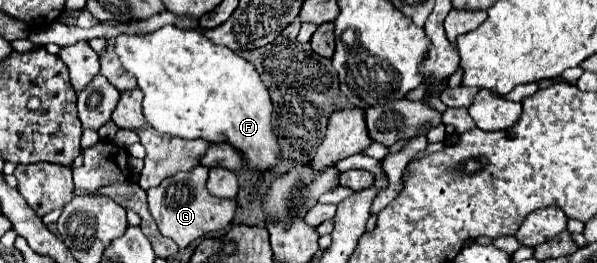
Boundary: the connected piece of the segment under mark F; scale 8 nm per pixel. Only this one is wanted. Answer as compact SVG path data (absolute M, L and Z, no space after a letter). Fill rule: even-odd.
M175 26L141 36L117 36L115 52L125 70L137 78L143 90L143 114L147 122L171 136L201 138L211 144L227 142L243 156L249 172L265 174L281 160L279 136L273 132L273 102L253 64L227 46L209 42L203 32Z

